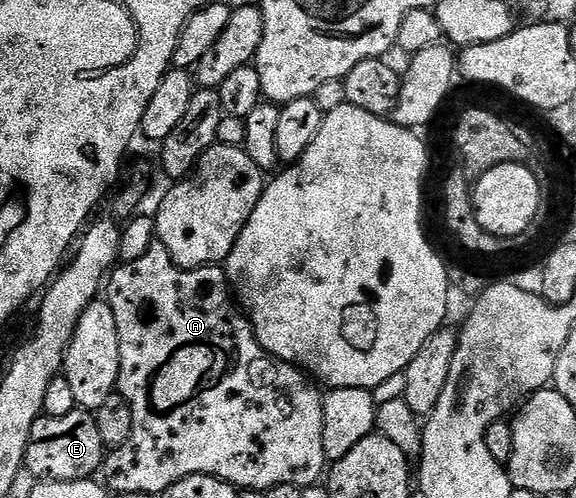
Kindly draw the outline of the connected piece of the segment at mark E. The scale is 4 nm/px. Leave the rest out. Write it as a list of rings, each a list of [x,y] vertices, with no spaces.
[[[77,408],[70,415],[41,415],[28,440],[24,464],[40,481],[87,481],[101,472],[106,456],[98,423],[89,410]]]

